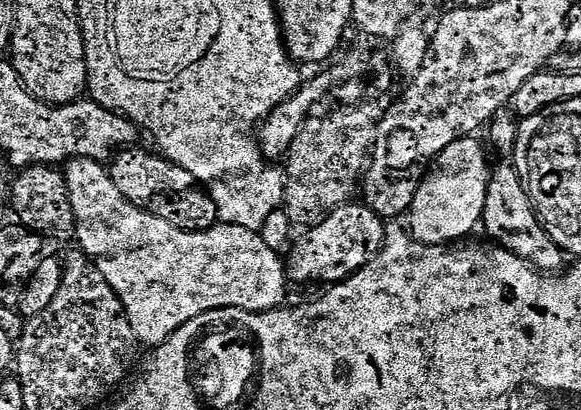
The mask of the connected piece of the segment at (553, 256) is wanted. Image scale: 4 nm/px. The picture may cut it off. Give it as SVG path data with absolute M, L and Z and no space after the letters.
M503 162L500 166L496 165L493 170L491 184L487 189L487 199L485 200L485 212L481 223L482 229L487 229L487 234L492 243L498 244L503 249L508 250L511 254L517 255L522 262L534 268L536 271L542 272L547 276L555 276L559 269L563 266L563 258L565 259L565 251L552 240L551 237L543 231L543 226L539 223L539 218L535 214L535 206L531 202L531 195L527 193L524 175L511 162Z

